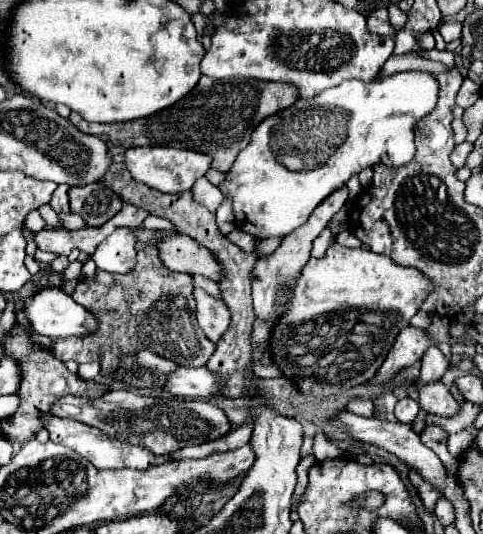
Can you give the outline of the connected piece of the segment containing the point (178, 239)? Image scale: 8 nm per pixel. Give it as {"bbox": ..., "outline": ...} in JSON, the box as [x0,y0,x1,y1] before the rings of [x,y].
{"bbox":[158,234,224,280],"outline":[[[164,234],[158,242],[158,250],[164,266],[172,272],[186,272],[190,276],[202,274],[210,280],[224,276],[224,268],[216,264],[216,256],[184,234]]]}

